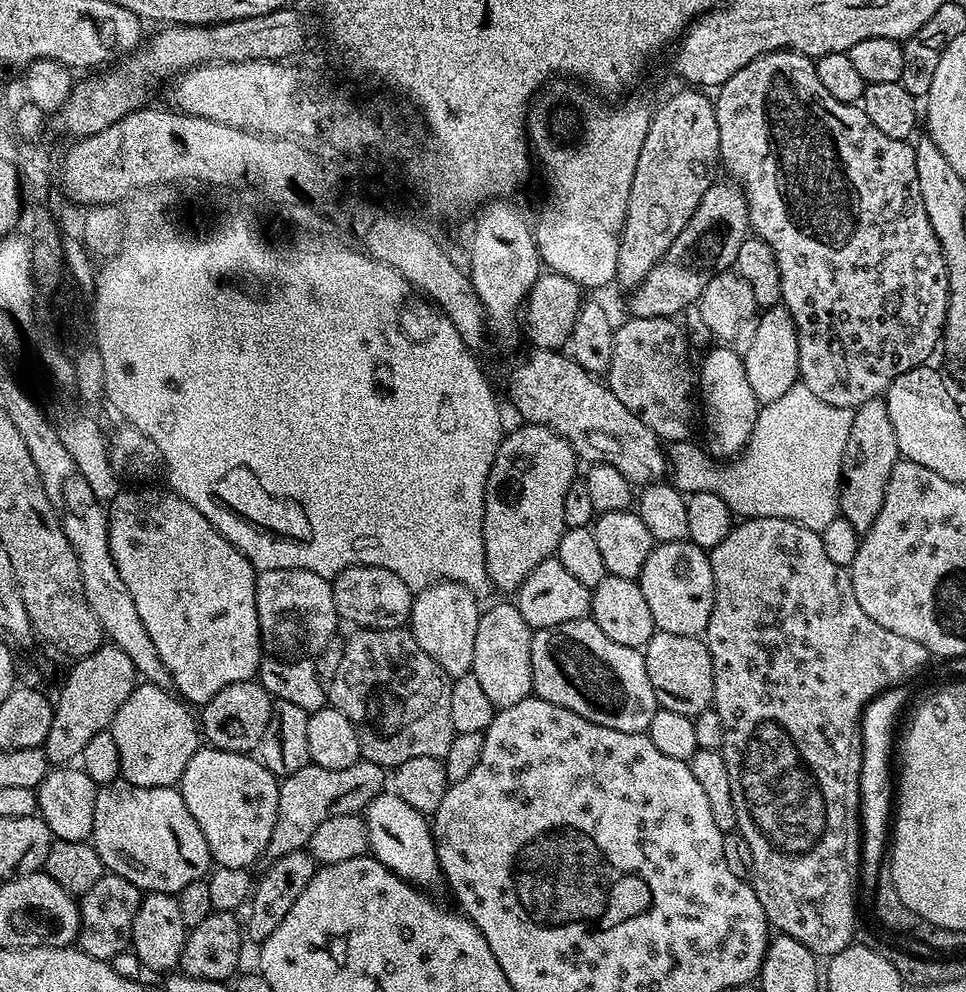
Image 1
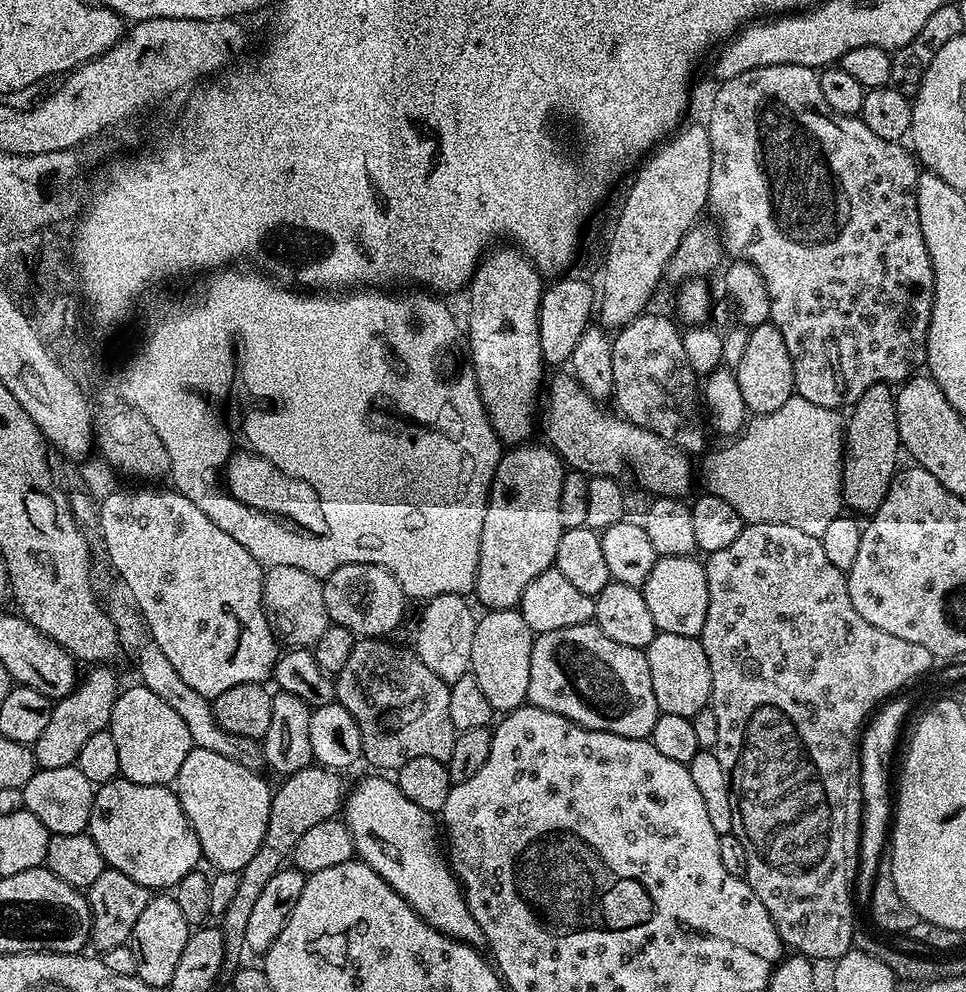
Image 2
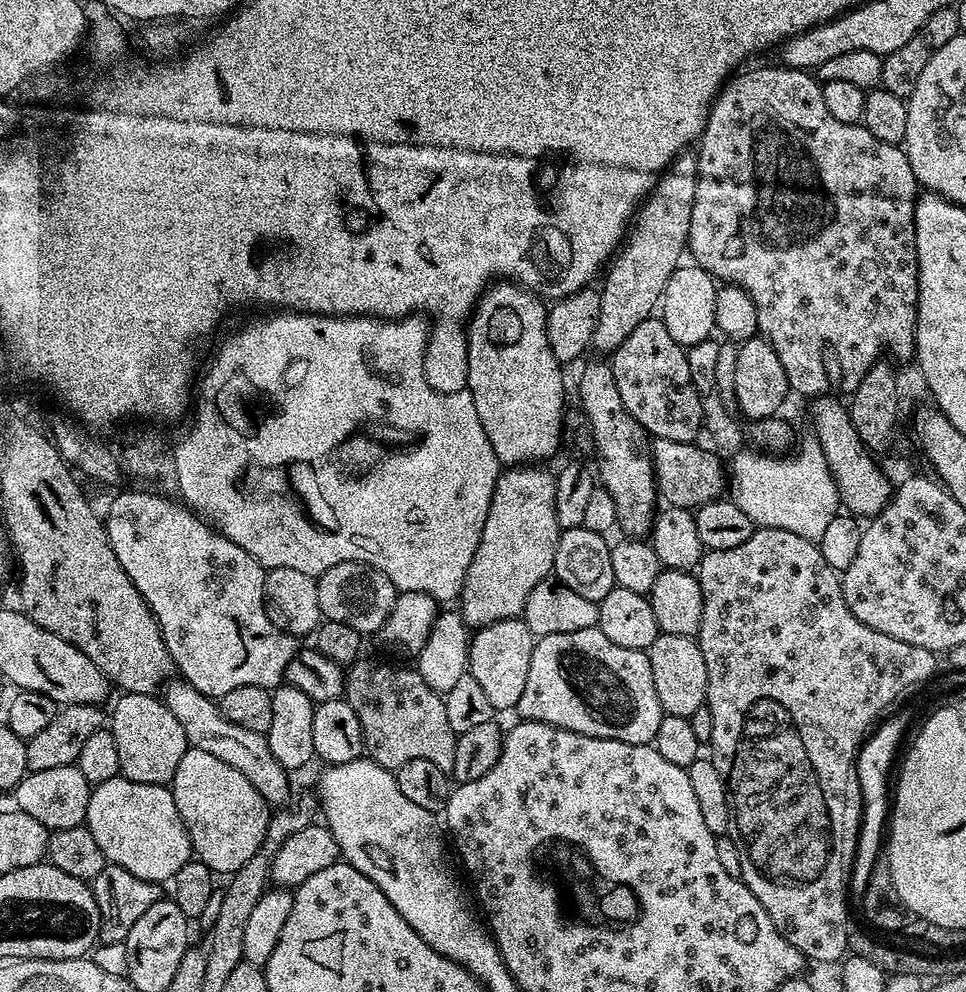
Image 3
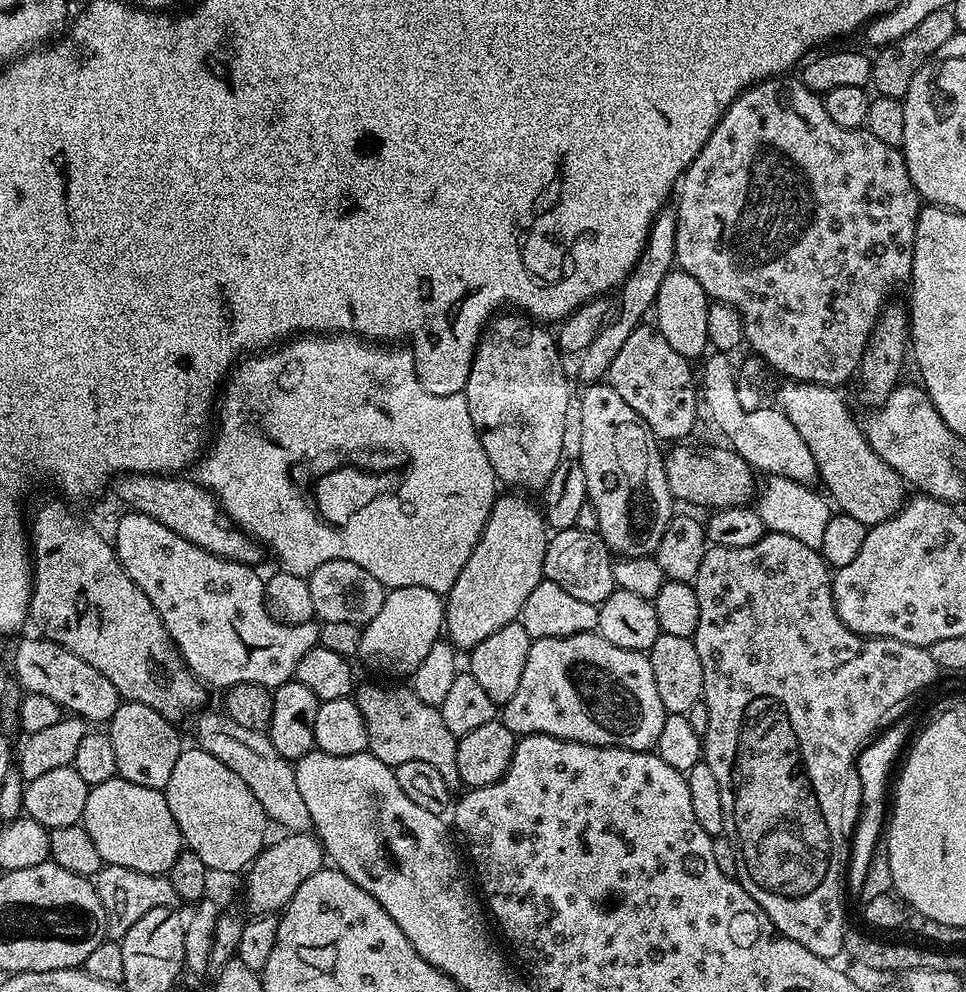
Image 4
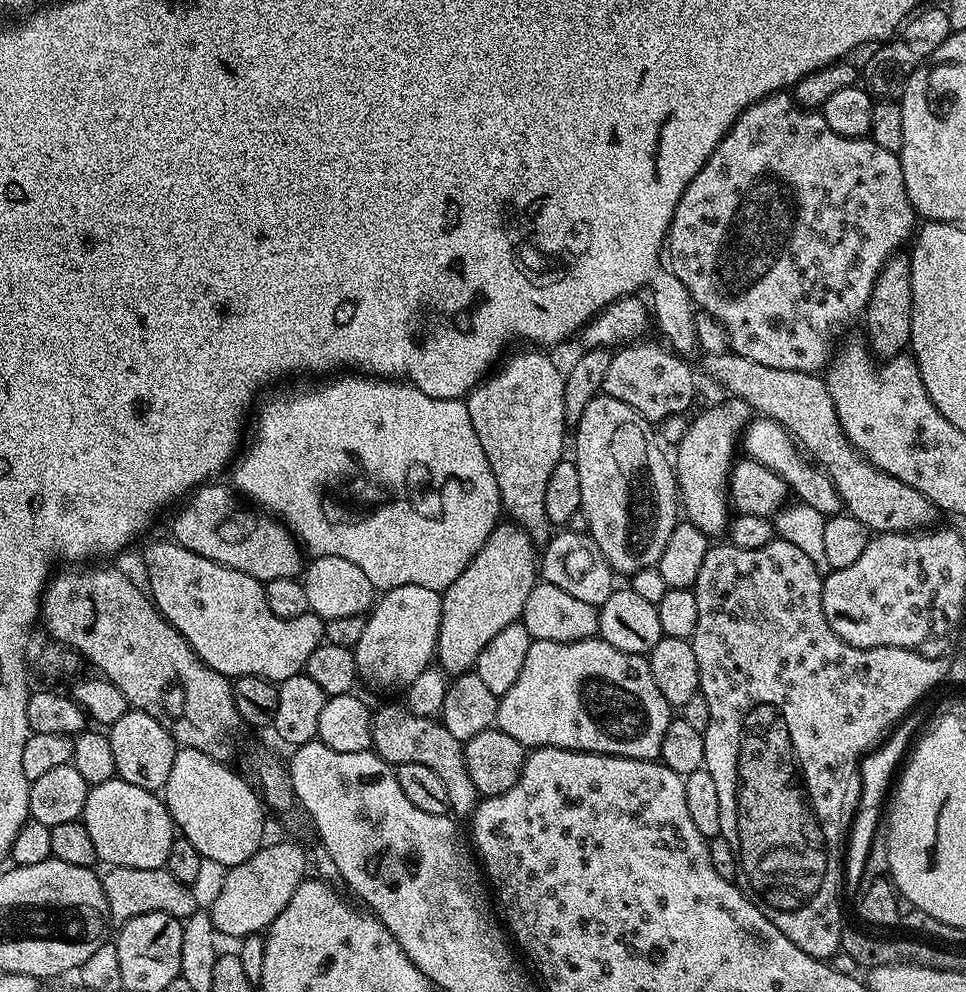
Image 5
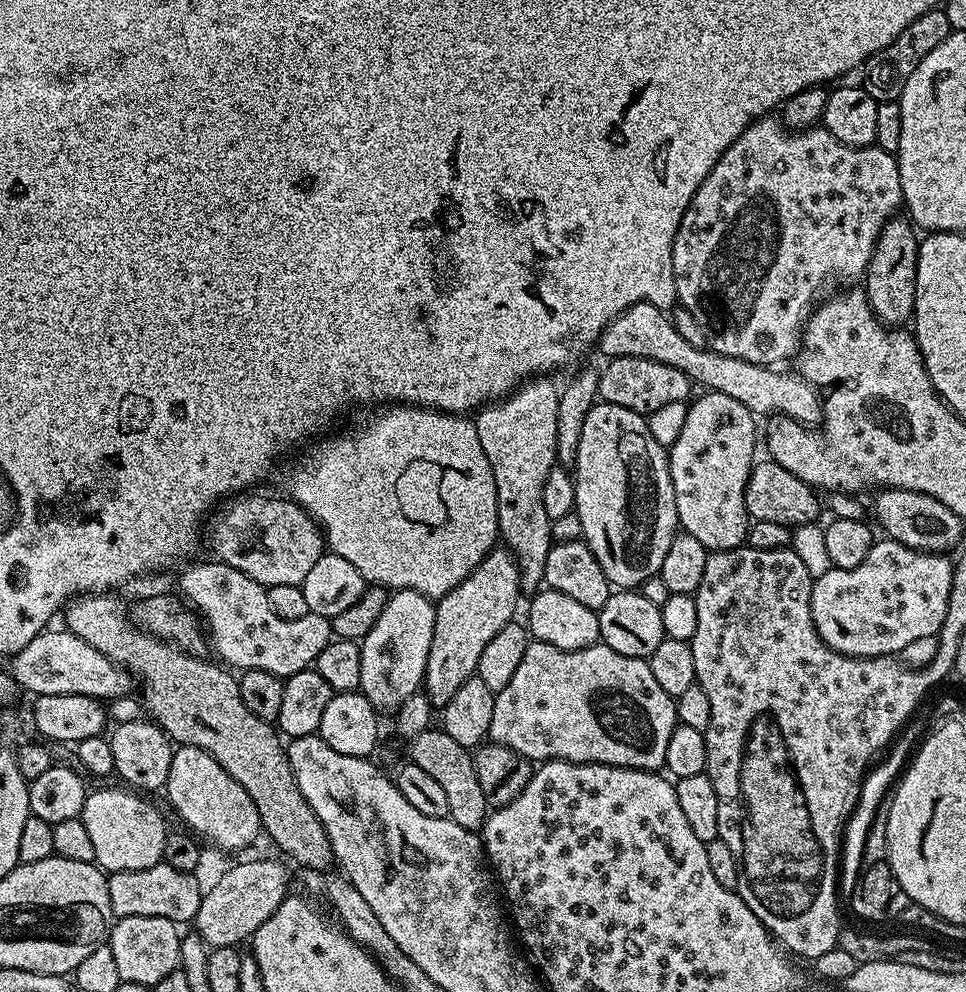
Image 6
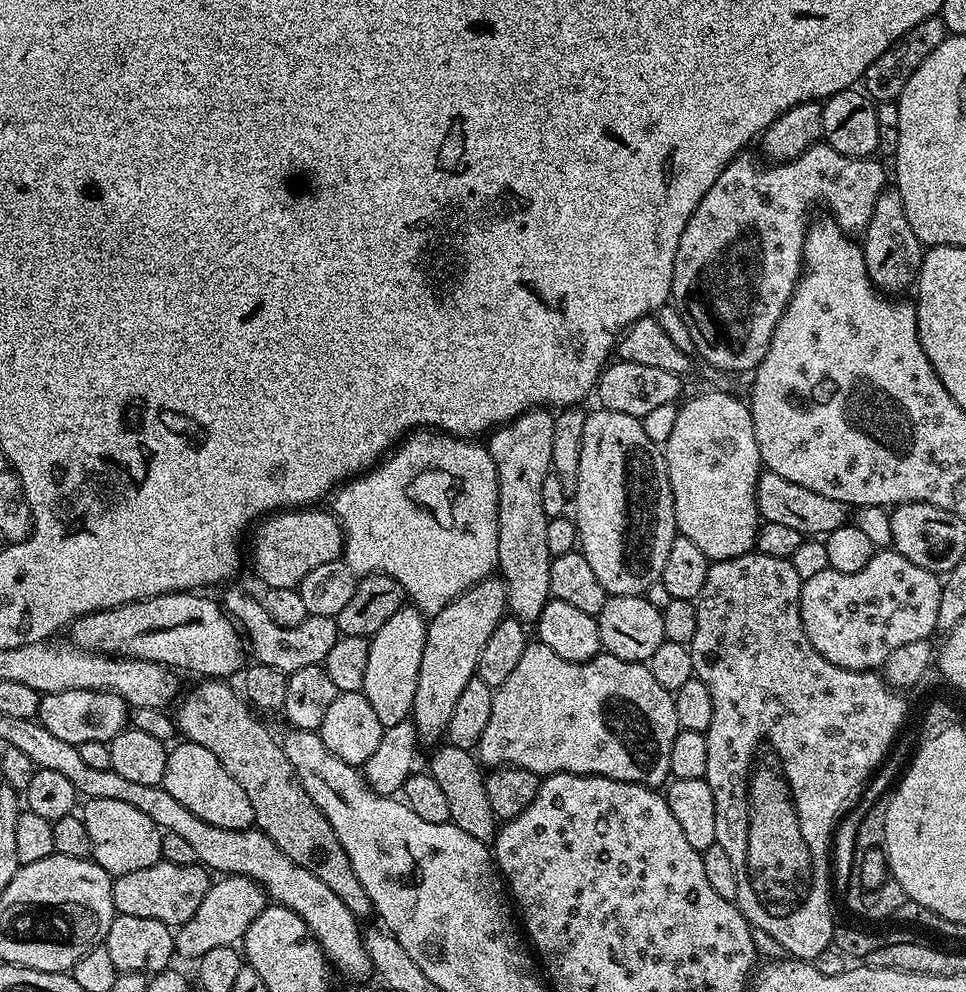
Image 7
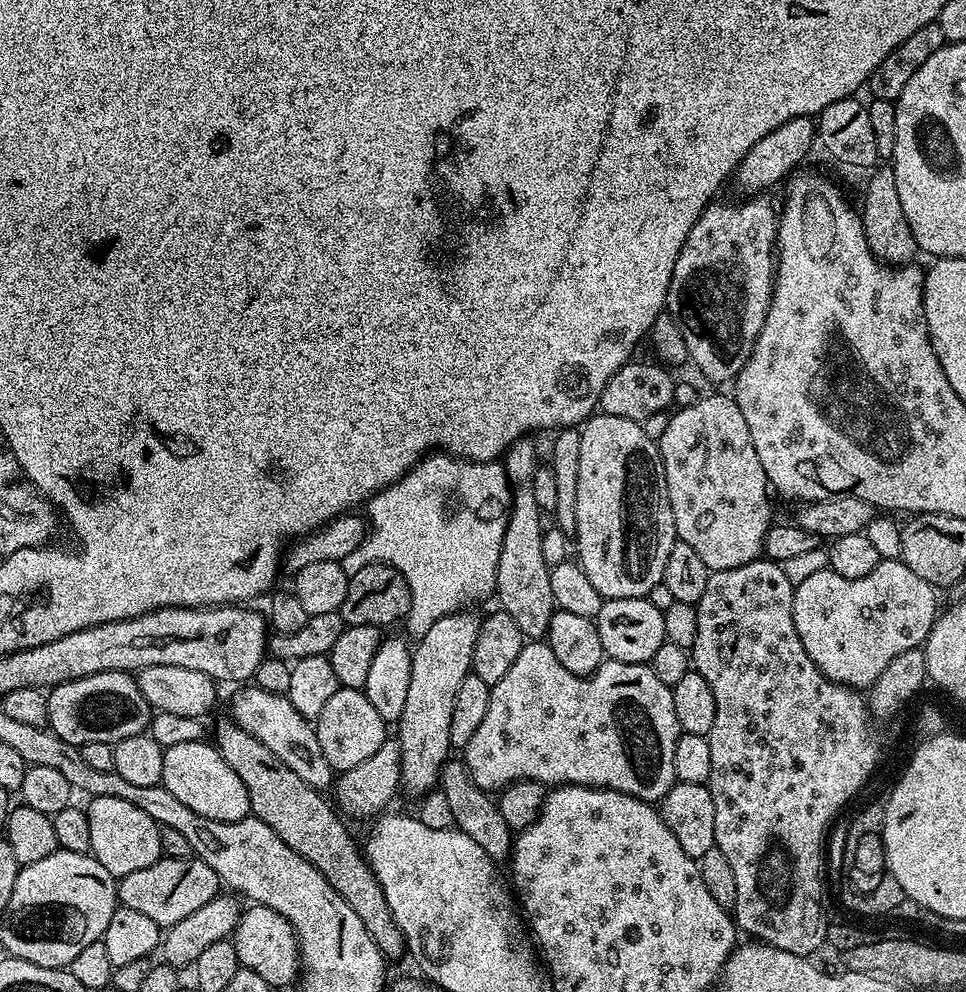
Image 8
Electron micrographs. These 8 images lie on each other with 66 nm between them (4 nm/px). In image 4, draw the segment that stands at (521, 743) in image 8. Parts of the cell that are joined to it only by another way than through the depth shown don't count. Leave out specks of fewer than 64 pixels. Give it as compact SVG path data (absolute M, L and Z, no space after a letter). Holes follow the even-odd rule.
M599 631L532 641L518 694L502 708L504 725L517 737L541 732L570 742L639 752L655 749L665 715L647 655L614 646L614 642L606 642ZM572 660L592 660L592 664L600 664L600 668L596 668L596 688L588 688L588 716L584 716L580 700L572 696L568 680L564 680L564 668L568 668Z

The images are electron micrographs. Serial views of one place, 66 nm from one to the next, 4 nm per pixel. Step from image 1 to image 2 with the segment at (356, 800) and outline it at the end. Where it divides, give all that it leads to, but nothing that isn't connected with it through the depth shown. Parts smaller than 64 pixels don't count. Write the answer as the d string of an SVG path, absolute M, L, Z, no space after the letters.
M309 766L296 771L292 776L285 777L281 781L283 783L282 786L280 788L278 786L275 789L271 800L270 819L267 822L266 835L257 853L250 858L243 870L238 873L239 882L236 893L232 897L230 905L220 917L220 929L227 946L227 954L224 958L225 973L231 974L235 972L241 963L240 954L243 954L245 949L247 920L250 918L251 908L254 907L255 900L259 899L259 895L262 894L263 887L289 861L293 847L298 844L298 840L302 838L302 835L306 834L306 830L310 830L311 827L322 821L333 819L343 807L343 802L346 798L346 787L344 788L344 782L339 776L341 775L337 771L319 766Z

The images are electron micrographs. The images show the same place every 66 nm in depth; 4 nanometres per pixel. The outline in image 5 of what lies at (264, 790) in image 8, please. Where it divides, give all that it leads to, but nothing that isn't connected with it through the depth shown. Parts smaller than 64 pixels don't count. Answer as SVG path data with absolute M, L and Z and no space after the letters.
M64 566L60 573L57 571L55 575L49 579L47 589L40 601L40 616L42 624L48 627L48 632L57 640L57 645L67 646L71 651L84 656L97 668L99 675L103 679L108 680L114 686L118 686L118 690L122 690L122 694L126 694L129 705L137 712L145 712L150 714L150 718L154 718L154 722L158 722L167 730L176 740L180 748L193 748L194 750L202 750L206 755L213 756L215 760L227 761L228 755L232 752L232 732L236 732L242 728L242 721L238 714L238 706L234 706L234 698L232 697L232 680L227 676L218 674L218 670L214 670L210 666L206 666L198 658L198 654L194 654L194 650L186 642L186 638L182 638L182 634L178 634L178 630L172 624L161 616L152 603L147 591L143 587L140 588L128 576L123 576L116 568L92 568L96 566Z

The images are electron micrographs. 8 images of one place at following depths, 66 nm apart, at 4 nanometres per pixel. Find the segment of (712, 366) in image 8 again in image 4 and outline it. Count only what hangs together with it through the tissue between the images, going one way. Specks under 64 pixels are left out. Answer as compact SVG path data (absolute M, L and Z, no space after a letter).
M785 74L771 80L762 80L760 83L752 85L747 92L743 92L740 97L725 110L720 116L718 126L714 126L714 130L710 134L706 146L702 146L698 158L694 158L694 162L685 170L678 185L678 196L679 192L680 202L677 206L674 206L676 214L676 264L678 265L679 271L690 274L690 278L698 278L698 282L702 286L704 293L708 296L709 301L717 304L729 304L738 309L742 322L744 323L744 339L747 347L752 347L753 350L751 351L755 353L769 369L772 367L774 371L781 372L784 378L792 382L844 386L844 383L846 383L851 376L853 379L853 377L857 375L862 354L868 349L868 339L874 330L876 319L879 318L880 311L884 309L885 304L889 303L891 296L888 295L890 295L899 284L907 285L912 278L914 234L916 233L916 219L920 216L922 201L920 195L916 193L914 182L910 182L910 174L906 170L903 151L894 146L886 146L886 142L881 142L879 138L874 138L874 134L870 134L864 128L843 128L842 126L838 126L838 122L832 121L830 114L826 114L824 101L817 93L807 88L799 78L793 78L791 75Z

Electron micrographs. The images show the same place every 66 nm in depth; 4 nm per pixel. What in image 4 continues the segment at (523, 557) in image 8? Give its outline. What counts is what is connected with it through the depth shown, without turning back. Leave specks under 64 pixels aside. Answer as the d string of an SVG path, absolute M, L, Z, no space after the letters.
M496 314L488 321L484 335L480 337L476 353L470 366L470 374L466 378L466 386L463 395L466 398L466 406L470 406L470 418L474 422L474 430L482 442L482 450L486 450L486 458L490 458L490 466L494 466L494 474L501 485L509 484L509 489L523 490L525 493L543 493L545 486L550 482L550 474L560 465L561 460L565 459L564 452L564 431L568 428L568 399L572 396L572 388L568 385L568 376L564 373L564 364L560 346L555 335L547 332L543 323L537 322L531 316L523 314Z

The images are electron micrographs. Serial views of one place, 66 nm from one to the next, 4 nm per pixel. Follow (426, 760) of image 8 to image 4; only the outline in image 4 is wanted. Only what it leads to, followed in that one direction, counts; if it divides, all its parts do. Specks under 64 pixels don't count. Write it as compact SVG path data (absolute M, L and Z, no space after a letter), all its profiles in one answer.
M497 495L494 506L490 510L490 518L470 554L466 558L466 566L462 566L462 574L458 574L458 582L446 594L444 601L444 627L447 639L457 650L471 650L482 642L482 638L490 638L494 630L502 630L502 626L519 621L522 606L526 606L526 598L534 591L534 586L544 579L544 559L550 539L550 525L544 519L543 511L531 504L525 495Z

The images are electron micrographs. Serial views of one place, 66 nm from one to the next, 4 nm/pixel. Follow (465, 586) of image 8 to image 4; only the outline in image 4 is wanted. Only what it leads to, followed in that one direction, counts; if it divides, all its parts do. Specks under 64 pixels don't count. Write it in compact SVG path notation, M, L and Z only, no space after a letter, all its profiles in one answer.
M304 334L289 339L271 350L249 355L233 367L218 400L218 420L219 416L216 437L213 440L211 437L206 451L199 457L194 480L213 493L225 515L241 532L276 555L280 563L277 565L283 571L307 578L322 566L322 562L345 560L354 562L354 566L362 566L366 574L374 574L374 578L378 578L388 590L426 586L426 590L447 594L454 582L458 582L458 574L462 574L462 566L466 566L466 558L470 558L490 518L490 510L498 495L498 481L494 466L490 466L490 458L486 458L486 450L482 450L482 442L474 430L466 398L459 392L449 396L430 394L418 378L411 347L365 342L351 334Z

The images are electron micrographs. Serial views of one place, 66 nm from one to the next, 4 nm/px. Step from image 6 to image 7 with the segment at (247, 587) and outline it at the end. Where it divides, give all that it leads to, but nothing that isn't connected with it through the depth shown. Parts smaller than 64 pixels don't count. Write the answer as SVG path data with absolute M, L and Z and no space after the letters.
M232 588L225 594L222 607L242 629L251 659L258 664L274 666L274 670L289 673L303 670L305 666L323 664L326 654L330 654L334 642L341 637L334 616L308 615L306 622L301 622L299 626L278 626L278 622L266 614L263 603L240 588Z

